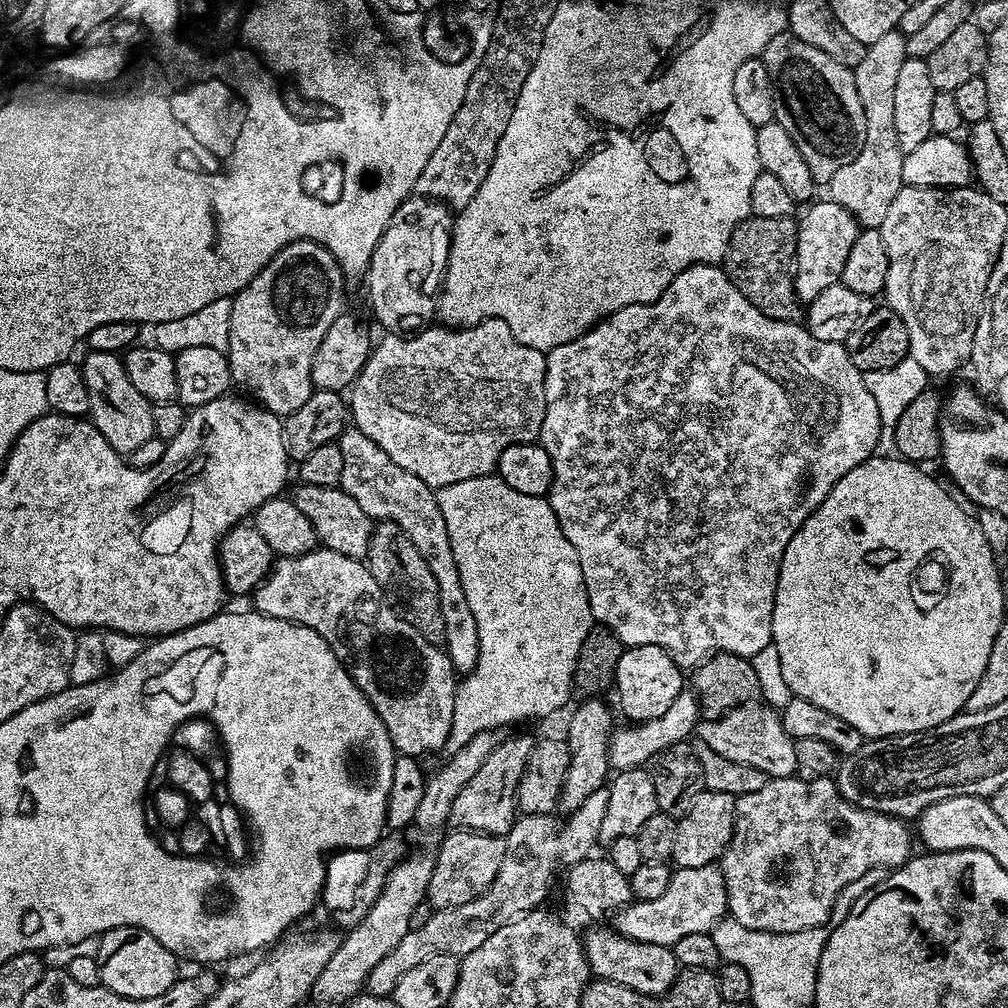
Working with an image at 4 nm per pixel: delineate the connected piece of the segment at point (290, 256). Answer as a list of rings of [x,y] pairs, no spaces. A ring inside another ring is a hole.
[[[299,240],[278,250],[270,263],[243,290],[231,297],[230,342],[226,355],[233,385],[241,384],[255,403],[281,418],[294,414],[298,406],[304,405],[314,391],[310,378],[314,354],[318,354],[326,330],[330,330],[336,319],[346,312],[344,283],[343,270],[336,265],[330,250],[318,242]]]

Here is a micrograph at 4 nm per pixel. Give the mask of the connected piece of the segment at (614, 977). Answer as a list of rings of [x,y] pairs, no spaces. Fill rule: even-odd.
[[[612,926],[590,929],[583,933],[582,943],[593,977],[621,984],[644,996],[663,996],[677,978],[678,965],[669,945],[631,940]]]

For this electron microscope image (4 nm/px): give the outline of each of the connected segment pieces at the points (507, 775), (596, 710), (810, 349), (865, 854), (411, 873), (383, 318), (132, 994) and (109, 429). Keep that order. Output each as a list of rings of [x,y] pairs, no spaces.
[[[528,736],[501,739],[498,747],[486,758],[486,762],[478,766],[478,774],[474,774],[474,778],[470,778],[466,786],[462,786],[462,794],[454,798],[450,820],[457,829],[485,832],[488,836],[508,835],[512,823],[518,819],[516,791],[518,782],[526,770],[533,743],[533,737]]]
[[[600,698],[585,700],[579,706],[580,709],[572,716],[568,724],[568,753],[570,754],[570,766],[566,770],[566,778],[562,782],[560,791],[559,811],[571,814],[594,794],[594,790],[605,787],[610,776],[608,762],[608,739],[612,737],[614,723],[612,724],[612,712],[604,705],[605,701]]]
[[[692,264],[686,270],[682,270],[682,274],[678,274],[678,278],[674,278],[674,282],[670,282],[667,290],[652,304],[626,306],[614,314],[605,316],[589,332],[584,332],[578,338],[574,338],[574,342],[566,342],[562,346],[552,349],[551,352],[547,353],[547,358],[546,418],[542,422],[539,443],[543,444],[546,454],[550,454],[554,478],[552,479],[552,490],[548,493],[546,499],[552,505],[554,514],[558,518],[562,534],[566,534],[570,546],[574,546],[576,551],[576,557],[580,563],[582,578],[584,579],[584,588],[588,592],[593,621],[597,625],[610,629],[629,648],[634,646],[658,646],[662,650],[666,650],[681,670],[695,668],[705,656],[714,652],[729,652],[730,654],[753,658],[760,650],[765,650],[766,646],[772,643],[772,615],[774,614],[774,602],[776,601],[776,587],[780,577],[780,563],[790,538],[794,538],[794,534],[802,526],[802,522],[806,522],[806,518],[810,518],[813,510],[828,497],[830,490],[834,490],[834,486],[843,476],[850,474],[850,470],[854,470],[854,466],[866,462],[873,456],[877,451],[876,443],[880,440],[882,425],[878,414],[878,405],[874,403],[874,394],[870,394],[870,390],[866,390],[864,373],[858,370],[858,366],[854,366],[854,362],[850,362],[847,347],[844,344],[822,342],[818,338],[814,338],[814,334],[810,334],[803,323],[775,320],[766,314],[762,314],[762,310],[758,310],[758,306],[750,303],[732,285],[728,275],[724,273],[723,267],[715,264]]]
[[[777,776],[770,778],[762,790],[754,790],[754,794],[742,794],[736,797],[736,817],[734,818],[734,834],[726,846],[724,855],[718,861],[718,867],[722,870],[726,890],[728,891],[728,910],[731,919],[742,922],[750,930],[759,932],[801,932],[827,925],[828,915],[832,912],[832,906],[840,896],[840,891],[847,884],[863,878],[867,872],[875,868],[883,870],[895,870],[910,858],[912,840],[908,837],[909,825],[903,820],[897,820],[895,816],[887,816],[881,812],[871,812],[865,808],[855,808],[848,800],[840,797],[840,791],[836,789],[835,779],[823,776],[817,780],[801,780],[799,776]]]
[[[405,855],[398,867],[388,875],[382,894],[378,894],[378,902],[370,906],[370,914],[366,914],[366,918],[362,918],[362,922],[358,922],[358,926],[351,928],[341,939],[340,948],[330,958],[330,962],[326,962],[322,974],[318,974],[311,991],[313,997],[344,1002],[355,997],[365,987],[370,970],[374,970],[374,966],[386,958],[386,954],[390,954],[390,950],[394,950],[408,929],[413,927],[412,915],[419,910],[420,903],[425,903],[428,894],[432,862],[431,855]]]
[[[413,195],[411,198],[402,201],[398,206],[398,210],[390,218],[390,222],[386,226],[386,230],[382,234],[382,238],[378,242],[378,246],[372,255],[372,261],[368,264],[366,273],[366,281],[368,280],[368,300],[372,303],[372,312],[376,315],[378,323],[384,327],[383,331],[388,334],[415,334],[431,325],[438,316],[438,293],[442,288],[444,278],[444,270],[448,267],[448,247],[452,241],[452,225],[454,223],[453,213],[448,205],[441,204],[436,200],[427,200],[424,196]]]
[[[112,928],[100,937],[100,949],[95,958],[100,964],[101,985],[126,998],[154,998],[157,994],[166,994],[178,979],[177,956],[166,950],[147,928]]]
[[[114,352],[87,353],[88,357],[82,360],[84,381],[90,390],[90,410],[88,416],[92,425],[100,431],[102,438],[114,446],[114,450],[121,456],[128,458],[138,446],[150,442],[152,436],[157,435],[156,420],[152,417],[153,404],[134,387],[134,382],[124,369],[123,359]]]

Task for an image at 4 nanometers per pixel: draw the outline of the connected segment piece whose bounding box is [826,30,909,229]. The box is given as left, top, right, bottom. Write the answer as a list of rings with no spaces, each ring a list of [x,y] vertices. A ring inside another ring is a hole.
[[[893,30],[882,34],[878,42],[867,45],[866,58],[862,58],[854,70],[862,114],[866,114],[866,138],[862,150],[858,150],[858,158],[846,162],[846,166],[828,180],[826,188],[832,191],[830,199],[851,212],[861,229],[879,228],[882,218],[890,211],[890,202],[894,202],[898,190],[905,187],[902,178],[905,152],[898,146],[898,134],[894,130],[894,85],[906,59],[909,59],[906,37],[903,32]]]

